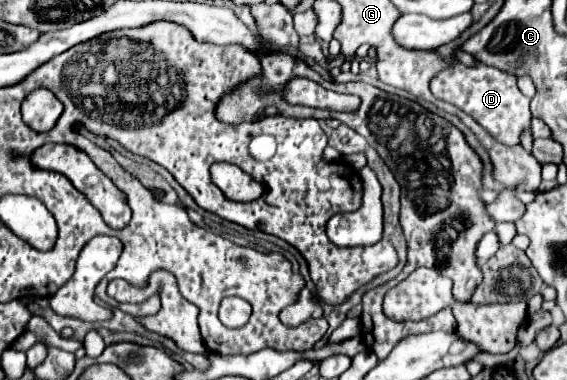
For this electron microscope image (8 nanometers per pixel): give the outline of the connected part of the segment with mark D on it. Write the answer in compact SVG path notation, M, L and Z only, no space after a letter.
M455 62L453 68L439 72L431 80L433 96L459 106L463 112L473 116L495 140L507 146L521 144L521 132L531 128L531 112L529 112L529 98L523 96L517 88L517 78L513 74L501 72L497 68L477 64L469 68L465 64Z

